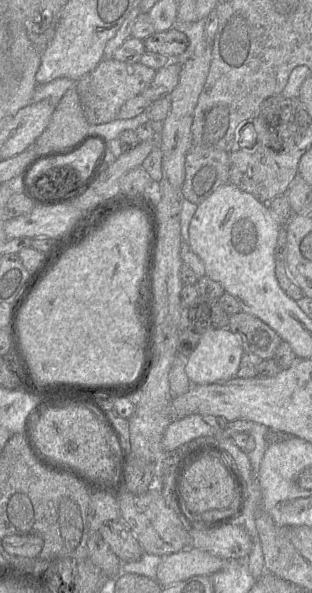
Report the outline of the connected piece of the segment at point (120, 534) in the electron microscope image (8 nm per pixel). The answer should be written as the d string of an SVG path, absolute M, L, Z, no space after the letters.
M122 519L105 523L99 533L122 562L137 561L145 553L129 526Z

